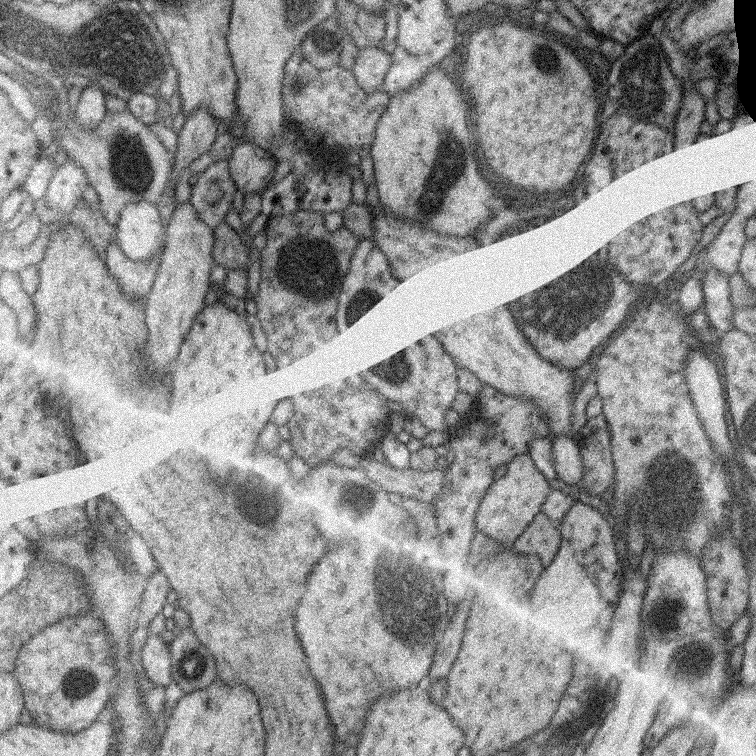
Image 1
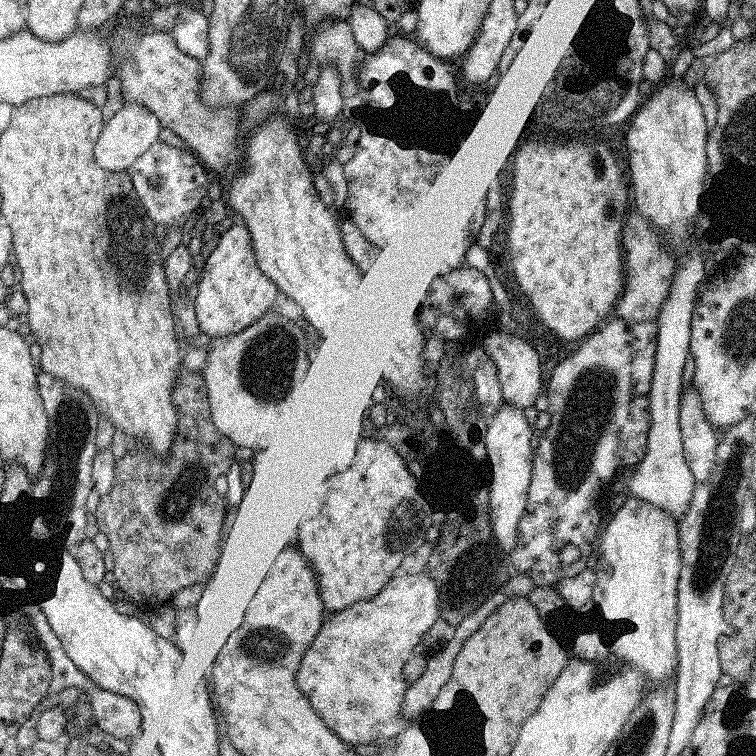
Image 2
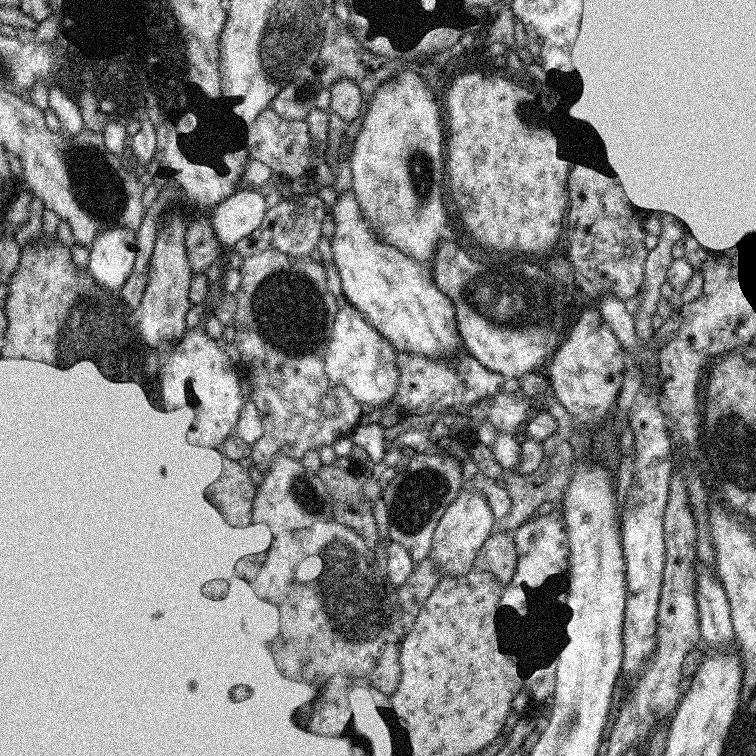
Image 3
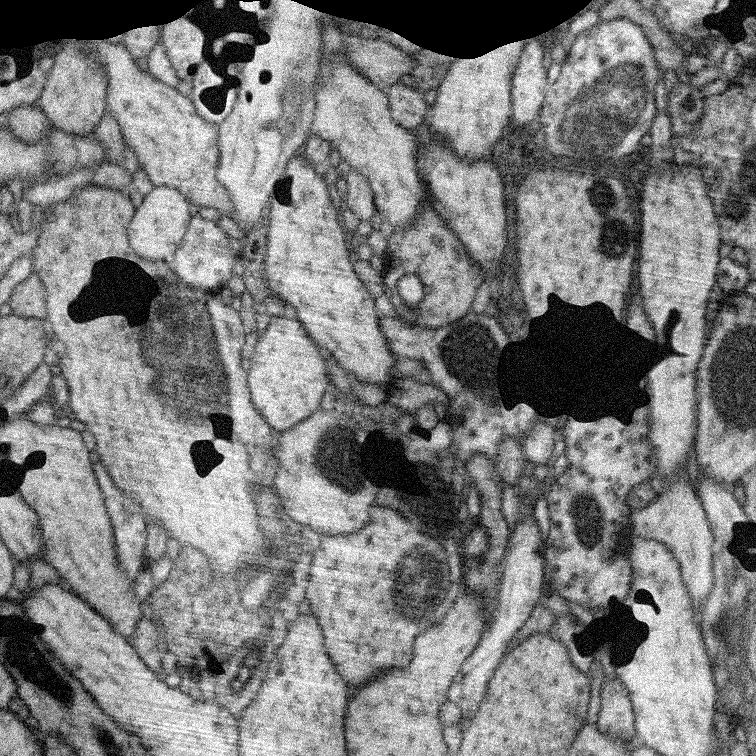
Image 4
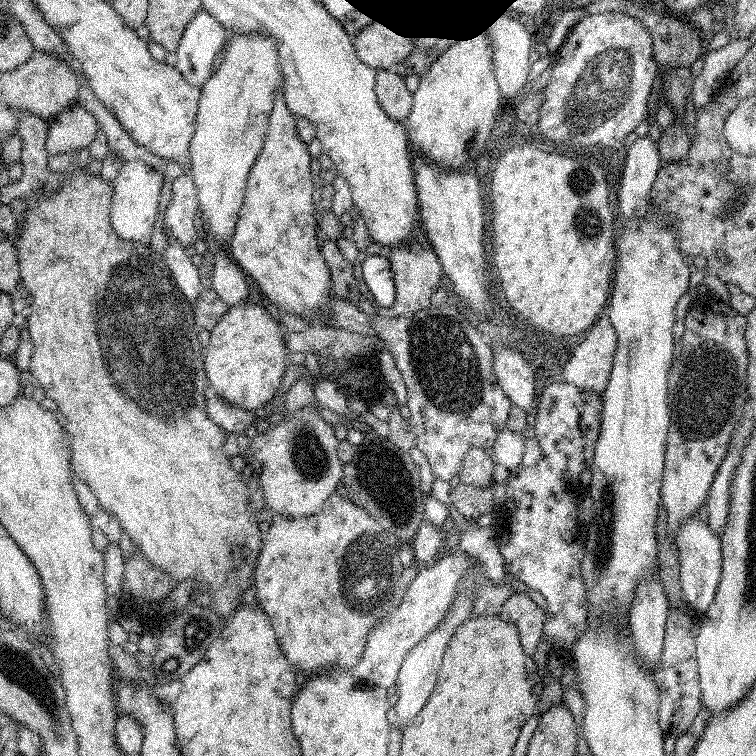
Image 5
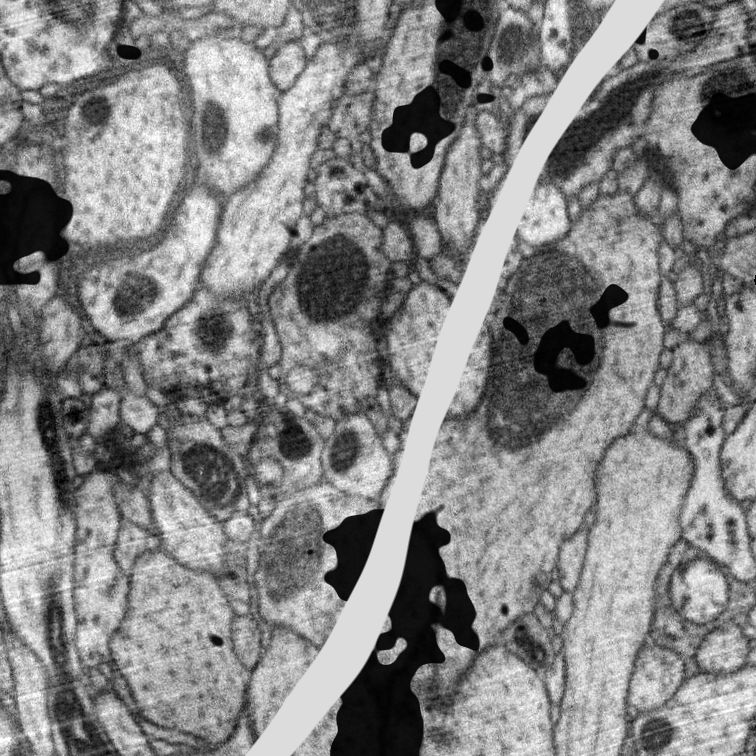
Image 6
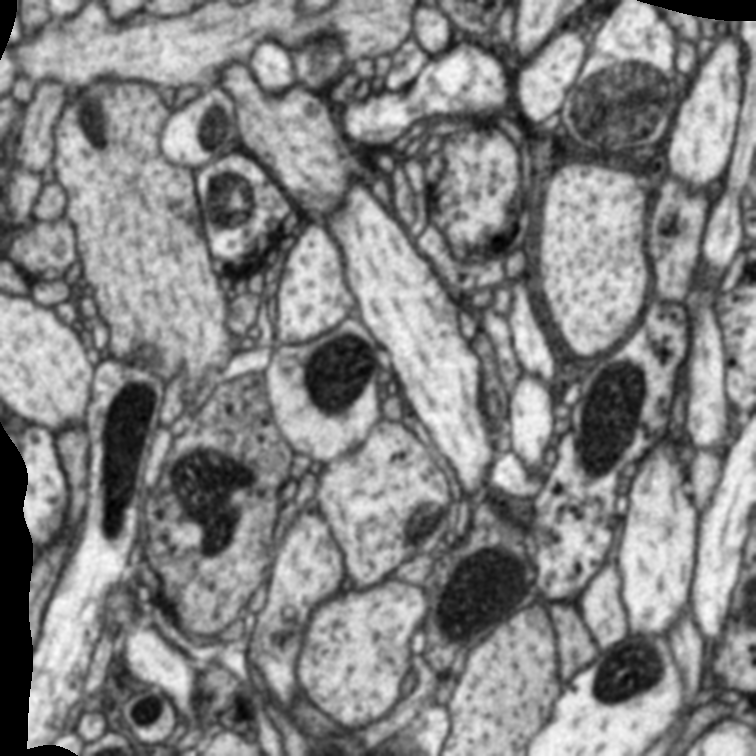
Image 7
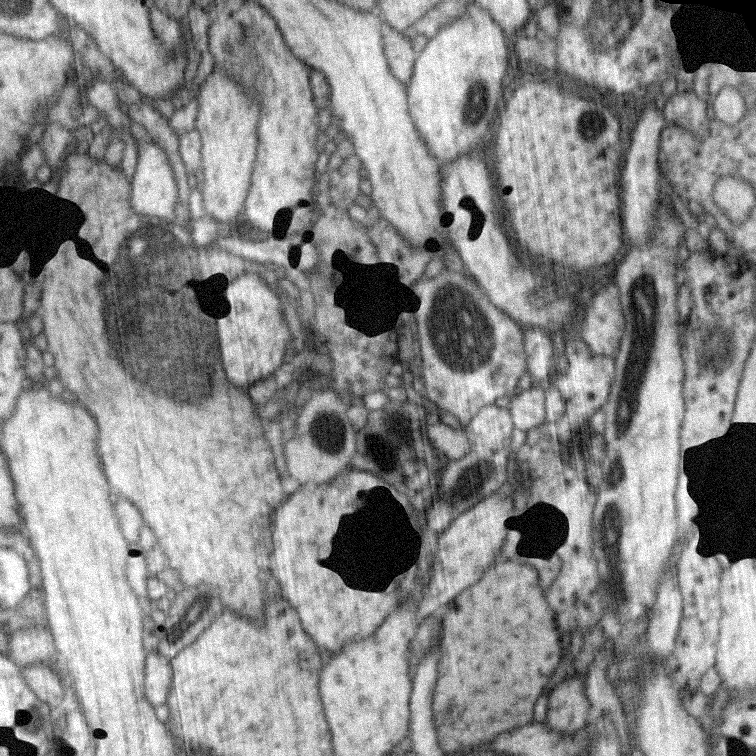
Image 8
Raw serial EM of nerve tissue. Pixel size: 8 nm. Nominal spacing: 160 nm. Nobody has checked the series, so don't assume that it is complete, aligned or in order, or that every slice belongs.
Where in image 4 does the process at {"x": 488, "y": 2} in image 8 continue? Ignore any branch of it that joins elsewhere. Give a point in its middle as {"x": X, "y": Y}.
{"x": 531, "y": 76}

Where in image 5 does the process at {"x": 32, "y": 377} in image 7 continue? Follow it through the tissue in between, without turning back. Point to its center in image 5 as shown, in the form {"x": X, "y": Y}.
{"x": 29, "y": 473}

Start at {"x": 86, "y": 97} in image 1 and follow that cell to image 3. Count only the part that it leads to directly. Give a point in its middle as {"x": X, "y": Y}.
{"x": 67, "y": 110}

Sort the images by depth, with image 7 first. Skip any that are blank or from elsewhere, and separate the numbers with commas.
7, 2, 4, 5, 8, 6, 3, 1

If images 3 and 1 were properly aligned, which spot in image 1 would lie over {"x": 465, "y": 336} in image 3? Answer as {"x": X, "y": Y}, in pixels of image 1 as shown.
{"x": 505, "y": 333}

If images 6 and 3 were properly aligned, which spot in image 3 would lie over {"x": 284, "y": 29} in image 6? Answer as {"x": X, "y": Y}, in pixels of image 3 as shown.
{"x": 342, "y": 52}

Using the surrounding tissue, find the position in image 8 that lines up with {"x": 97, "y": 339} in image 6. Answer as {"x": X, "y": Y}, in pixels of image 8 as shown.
{"x": 578, "y": 348}

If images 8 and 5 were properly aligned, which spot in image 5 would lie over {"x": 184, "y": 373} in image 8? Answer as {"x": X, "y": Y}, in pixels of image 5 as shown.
{"x": 173, "y": 412}

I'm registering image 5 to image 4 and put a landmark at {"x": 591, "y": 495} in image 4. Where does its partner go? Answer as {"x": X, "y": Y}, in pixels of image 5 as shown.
{"x": 546, "y": 489}

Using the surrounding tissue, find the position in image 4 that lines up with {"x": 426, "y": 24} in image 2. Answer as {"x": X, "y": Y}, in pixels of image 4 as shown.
{"x": 456, "y": 92}

